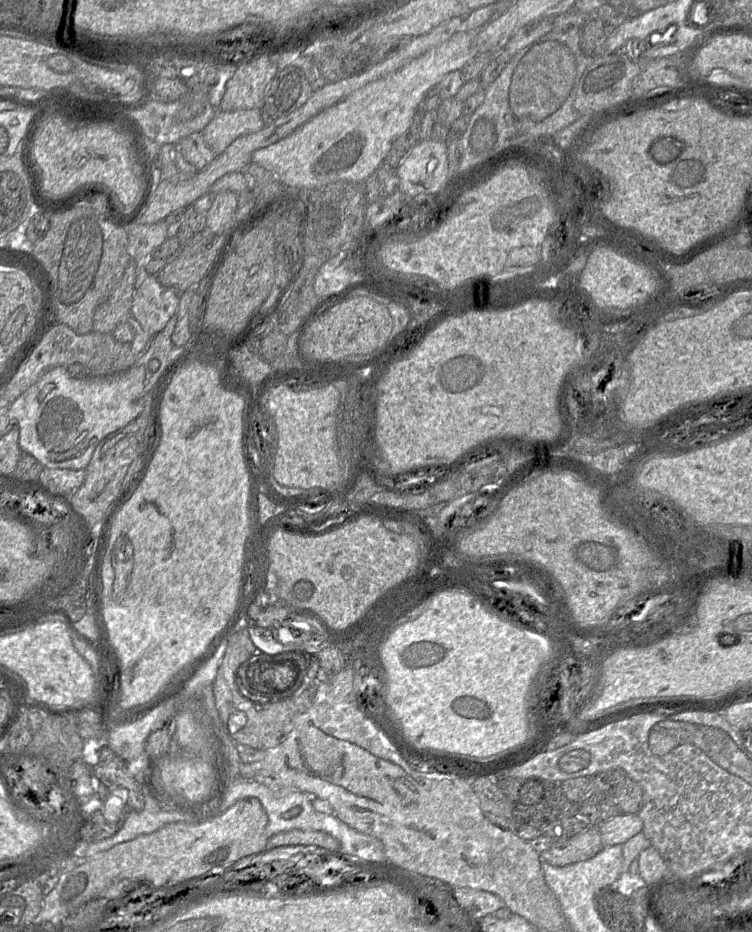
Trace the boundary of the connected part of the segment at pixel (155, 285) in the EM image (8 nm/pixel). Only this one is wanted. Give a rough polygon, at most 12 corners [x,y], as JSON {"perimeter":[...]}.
{"perimeter":[[148,275],[134,292],[131,320],[155,336],[181,294]]}

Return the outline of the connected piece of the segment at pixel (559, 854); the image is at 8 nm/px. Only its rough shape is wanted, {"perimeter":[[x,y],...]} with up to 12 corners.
{"perimeter":[[598,826],[540,853],[552,866],[594,857],[603,849]]}

